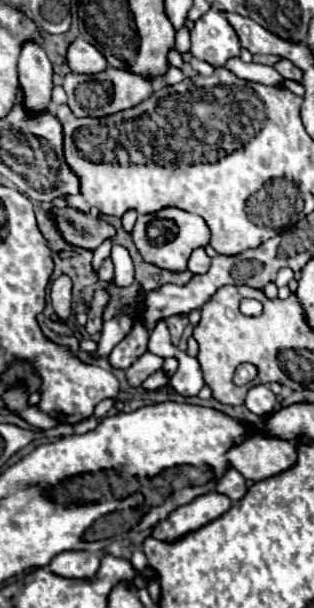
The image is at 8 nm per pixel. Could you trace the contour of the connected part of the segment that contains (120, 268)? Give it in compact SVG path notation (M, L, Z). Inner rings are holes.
M113 243L113 249L111 249L111 259L113 259L113 265L115 265L115 285L117 287L123 287L123 285L131 285L135 279L135 271L133 271L133 261L127 253L125 247Z

